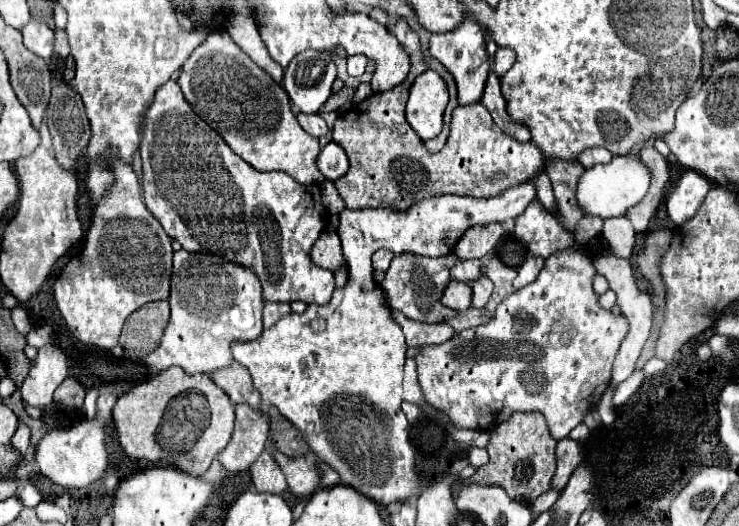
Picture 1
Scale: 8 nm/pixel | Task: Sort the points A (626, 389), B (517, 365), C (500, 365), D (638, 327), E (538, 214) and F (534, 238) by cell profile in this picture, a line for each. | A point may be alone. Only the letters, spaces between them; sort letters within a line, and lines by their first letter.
A
B C
D
E F

